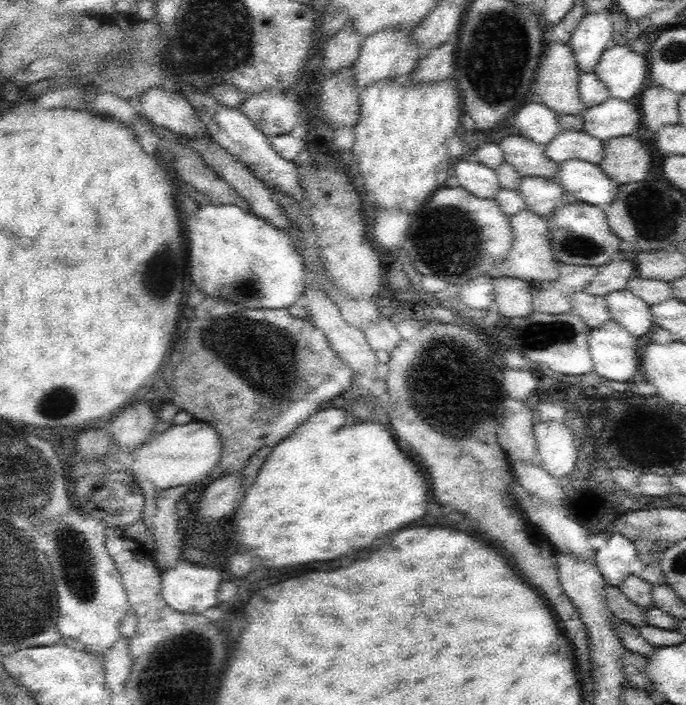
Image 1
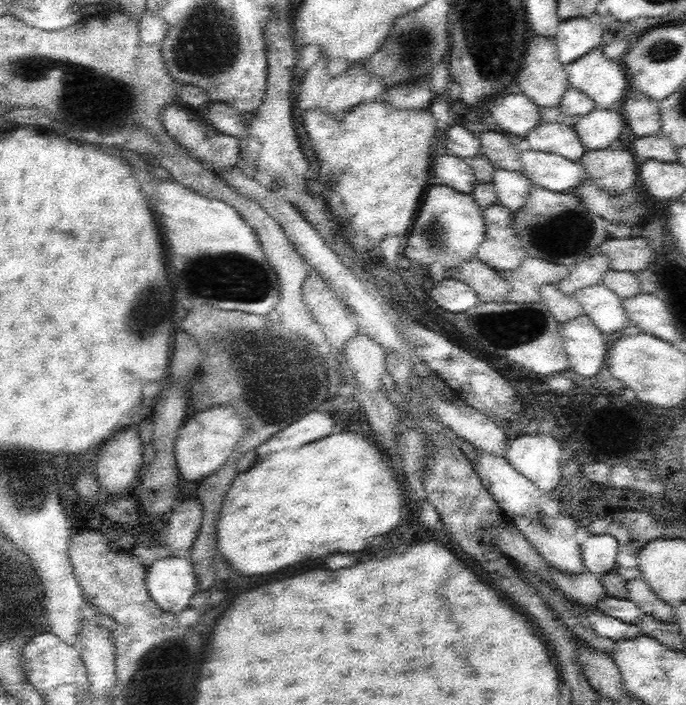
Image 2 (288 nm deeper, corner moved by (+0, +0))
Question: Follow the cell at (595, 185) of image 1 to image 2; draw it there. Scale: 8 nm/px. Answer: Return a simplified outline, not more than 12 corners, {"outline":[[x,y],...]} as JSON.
{"outline":[[522,152],[520,170],[536,188],[576,190],[588,172],[578,160]]}

